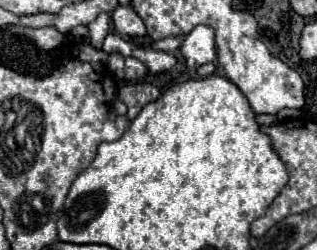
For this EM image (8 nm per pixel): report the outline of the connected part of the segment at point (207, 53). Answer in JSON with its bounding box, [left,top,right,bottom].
[180,25,216,69]

